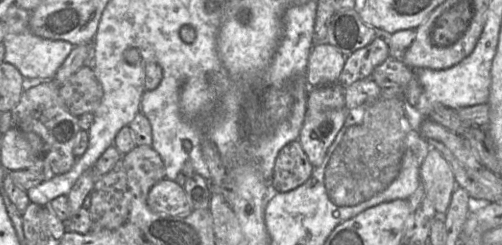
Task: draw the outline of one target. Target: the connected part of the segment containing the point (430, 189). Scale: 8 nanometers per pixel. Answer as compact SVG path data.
M430 148L420 166L420 181L425 195L438 215L445 215L457 183L449 163L435 148Z

